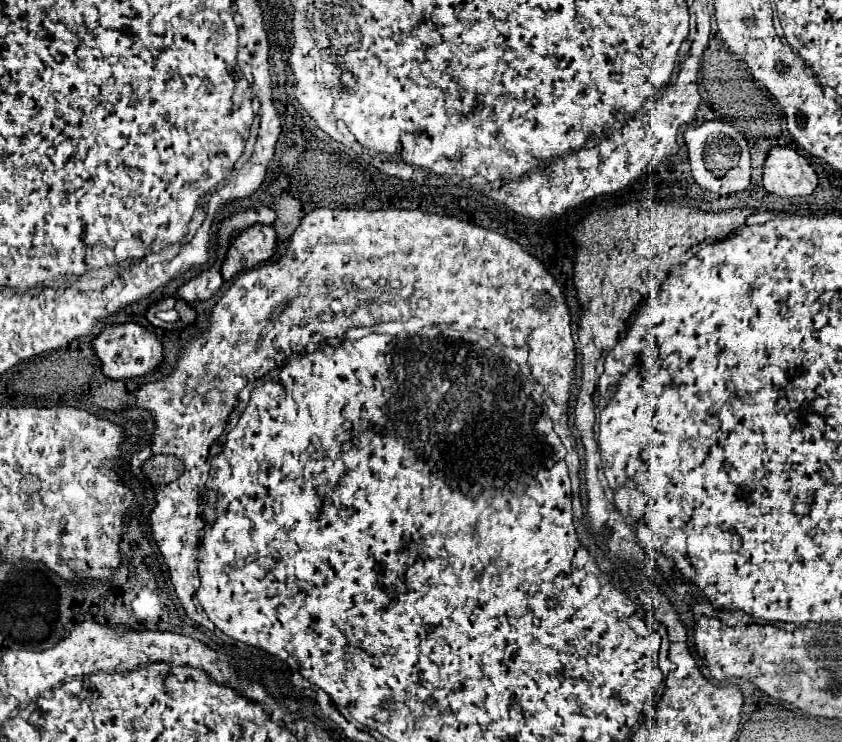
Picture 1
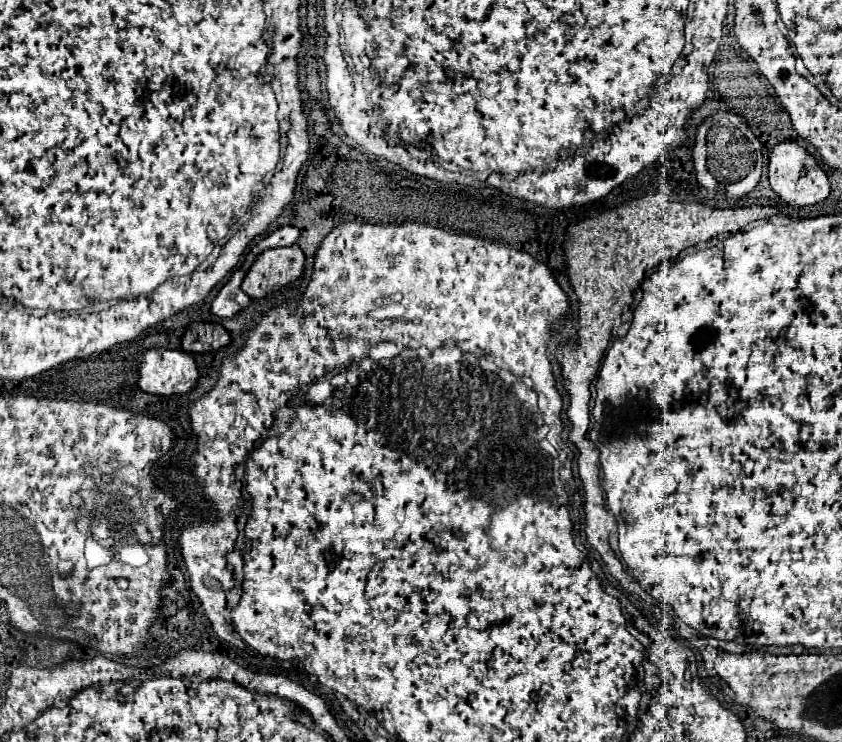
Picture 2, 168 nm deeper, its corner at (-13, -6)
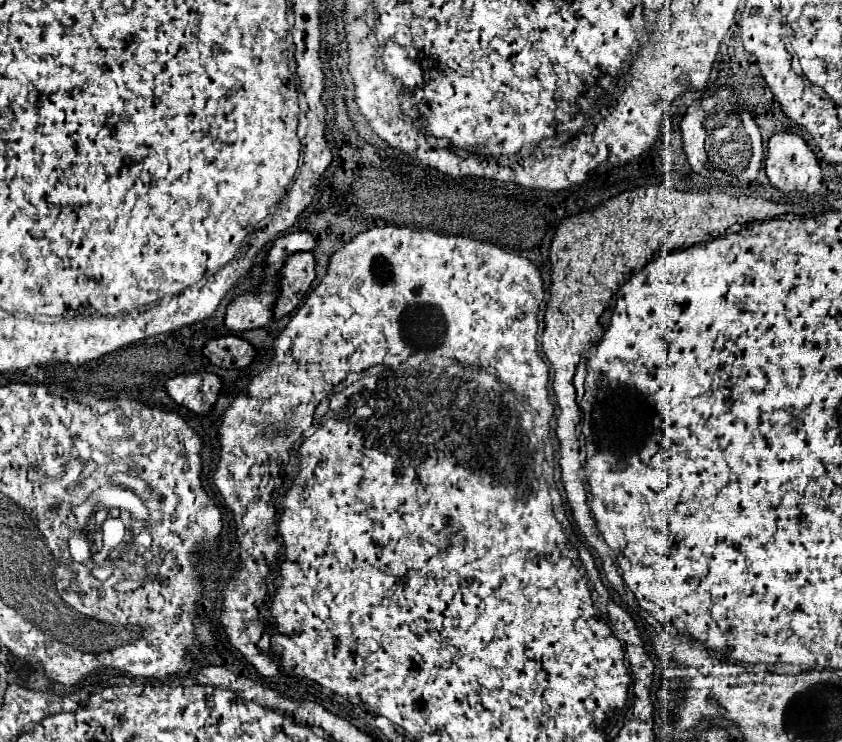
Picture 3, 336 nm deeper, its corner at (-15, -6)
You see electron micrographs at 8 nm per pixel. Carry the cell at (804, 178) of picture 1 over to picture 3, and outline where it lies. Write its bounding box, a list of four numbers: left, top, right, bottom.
[766,132,822,194]

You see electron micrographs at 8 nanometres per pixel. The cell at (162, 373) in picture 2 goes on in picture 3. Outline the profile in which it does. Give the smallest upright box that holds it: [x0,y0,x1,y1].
[164,372,222,414]

